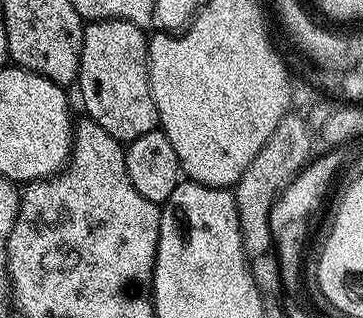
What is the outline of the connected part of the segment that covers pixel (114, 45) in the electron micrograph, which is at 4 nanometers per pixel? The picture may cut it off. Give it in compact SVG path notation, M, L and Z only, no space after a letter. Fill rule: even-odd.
M94 20L85 24L81 51L81 73L75 81L81 87L84 115L93 120L116 140L128 142L158 127L157 107L149 85L149 41L146 29L126 20Z

